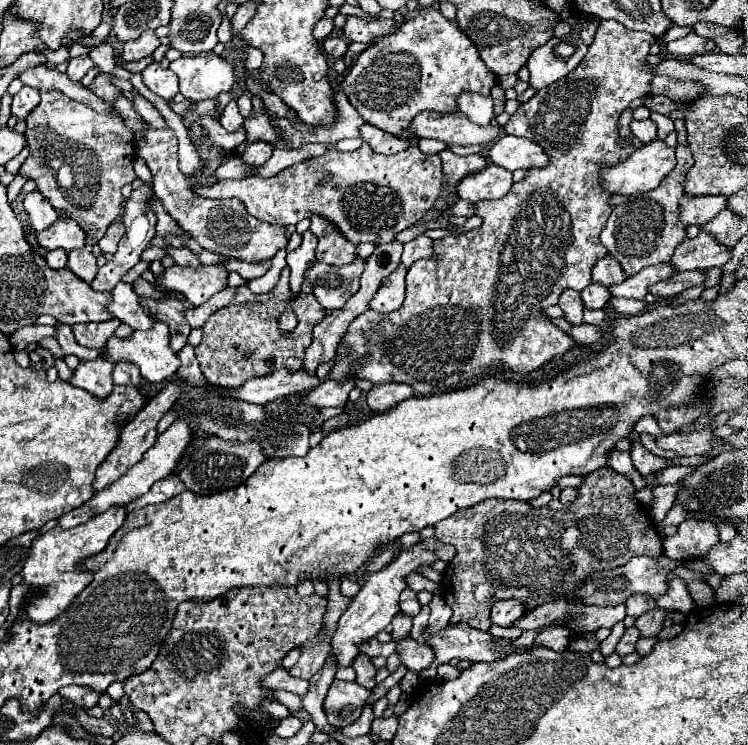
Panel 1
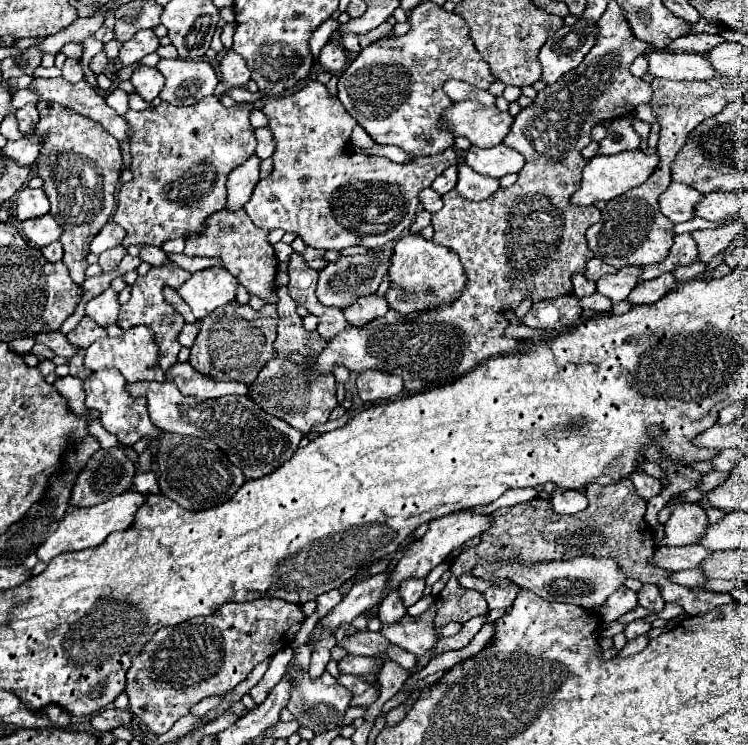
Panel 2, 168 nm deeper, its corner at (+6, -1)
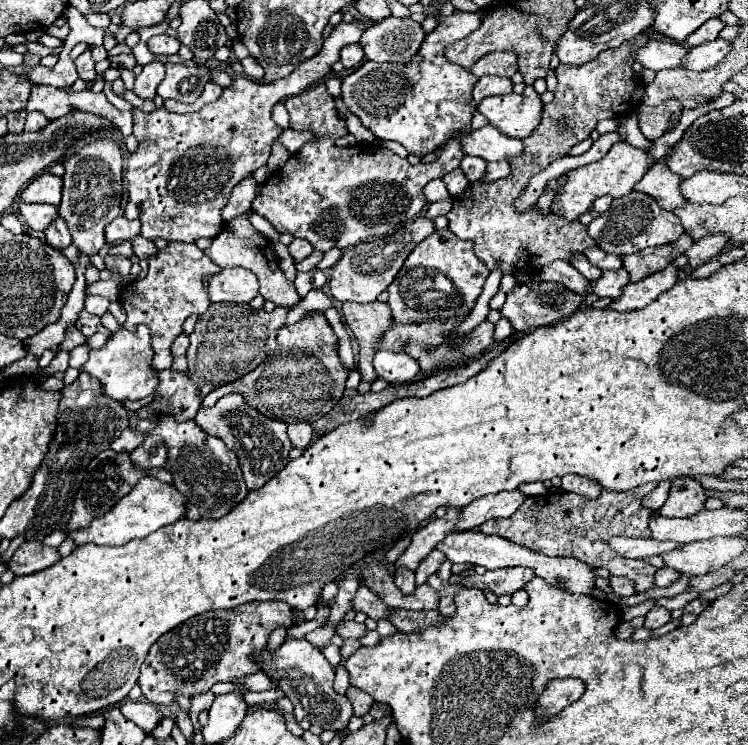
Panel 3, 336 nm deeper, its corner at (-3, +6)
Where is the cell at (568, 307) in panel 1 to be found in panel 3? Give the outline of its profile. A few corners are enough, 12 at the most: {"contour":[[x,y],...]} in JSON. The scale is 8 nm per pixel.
{"contour":[[516,286],[502,316],[528,334],[576,314],[582,294]]}

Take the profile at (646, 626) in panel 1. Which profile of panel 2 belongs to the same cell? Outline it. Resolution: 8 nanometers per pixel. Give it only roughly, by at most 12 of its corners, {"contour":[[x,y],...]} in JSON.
{"contour":[[643,585],[637,593],[639,605],[653,613],[663,611],[657,585]]}

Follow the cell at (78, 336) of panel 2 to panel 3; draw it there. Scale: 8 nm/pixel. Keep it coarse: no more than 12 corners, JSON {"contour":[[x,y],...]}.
{"contour":[[80,312],[76,328],[84,336],[108,332],[100,318]]}

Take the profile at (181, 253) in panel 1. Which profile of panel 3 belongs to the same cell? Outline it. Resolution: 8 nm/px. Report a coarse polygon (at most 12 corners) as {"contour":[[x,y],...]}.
{"contour":[[142,236],[132,238],[134,254],[138,258],[150,258],[158,254],[152,240]]}

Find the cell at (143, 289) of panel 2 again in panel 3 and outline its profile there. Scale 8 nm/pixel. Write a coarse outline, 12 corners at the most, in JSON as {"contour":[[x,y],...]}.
{"contour":[[170,242],[146,278],[122,288],[124,328],[148,324],[152,366],[190,314],[206,312],[202,276],[220,266],[196,244]]}

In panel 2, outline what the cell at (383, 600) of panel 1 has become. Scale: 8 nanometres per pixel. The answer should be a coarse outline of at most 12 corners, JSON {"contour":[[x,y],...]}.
{"contour":[[469,509],[433,519],[397,563],[391,591],[425,577],[493,523]]}

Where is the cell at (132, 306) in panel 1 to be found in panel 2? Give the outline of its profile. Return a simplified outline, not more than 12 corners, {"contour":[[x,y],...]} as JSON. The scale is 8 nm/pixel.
{"contour":[[109,287],[93,297],[85,315],[101,327],[117,323],[117,293]]}

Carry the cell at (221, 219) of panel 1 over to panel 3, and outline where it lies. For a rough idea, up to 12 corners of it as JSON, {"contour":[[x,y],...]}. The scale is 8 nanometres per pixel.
{"contour":[[248,214],[224,224],[204,254],[258,276],[276,306],[300,296]]}

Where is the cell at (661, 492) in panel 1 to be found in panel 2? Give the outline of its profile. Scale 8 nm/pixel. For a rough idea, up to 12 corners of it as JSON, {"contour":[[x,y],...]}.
{"contour":[[711,471],[703,475],[699,489],[713,491],[731,473]]}

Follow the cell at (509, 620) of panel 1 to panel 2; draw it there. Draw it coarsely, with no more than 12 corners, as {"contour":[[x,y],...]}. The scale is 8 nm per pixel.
{"contour":[[491,585],[483,591],[489,609],[509,609],[519,587]]}

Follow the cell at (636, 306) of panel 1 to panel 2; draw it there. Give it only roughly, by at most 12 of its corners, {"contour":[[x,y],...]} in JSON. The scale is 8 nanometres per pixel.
{"contour":[[601,293],[579,299],[583,309],[609,313],[613,305]]}

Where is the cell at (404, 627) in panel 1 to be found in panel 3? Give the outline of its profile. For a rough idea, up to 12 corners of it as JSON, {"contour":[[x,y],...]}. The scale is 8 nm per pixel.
{"contour":[[406,568],[394,572],[394,584],[404,596],[416,588],[414,572]]}

